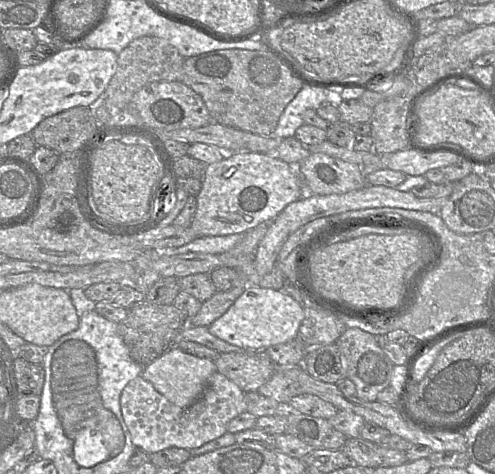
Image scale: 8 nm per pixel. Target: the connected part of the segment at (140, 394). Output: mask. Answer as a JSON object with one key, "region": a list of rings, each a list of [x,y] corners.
{"region":[[[218,371],[210,377],[201,397],[187,408],[169,402],[140,375],[123,389],[120,409],[132,444],[149,455],[172,447],[187,450],[201,447],[227,433],[228,423],[247,412],[245,393]]]}

